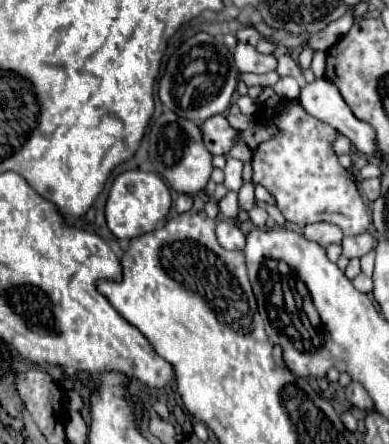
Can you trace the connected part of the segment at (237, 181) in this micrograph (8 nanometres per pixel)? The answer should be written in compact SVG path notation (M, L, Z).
M233 157L227 159L227 167L223 169L225 171L225 187L231 189L231 191L239 191L241 189L241 171L243 171L243 161L237 161Z

